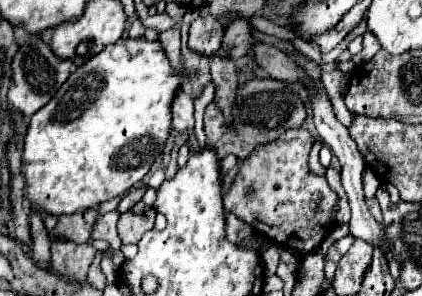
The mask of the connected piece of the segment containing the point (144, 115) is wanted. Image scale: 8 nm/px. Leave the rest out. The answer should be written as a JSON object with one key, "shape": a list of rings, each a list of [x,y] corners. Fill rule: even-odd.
{"shape":[[[144,38],[118,40],[84,66],[72,68],[70,78],[60,86],[56,96],[30,118],[26,130],[22,174],[26,182],[24,198],[30,202],[30,208],[34,212],[62,216],[96,208],[110,198],[124,196],[148,174],[156,154],[166,144],[172,124],[170,102],[176,88],[186,80],[188,76],[180,76],[180,72],[172,68],[160,42],[148,42]]]}

